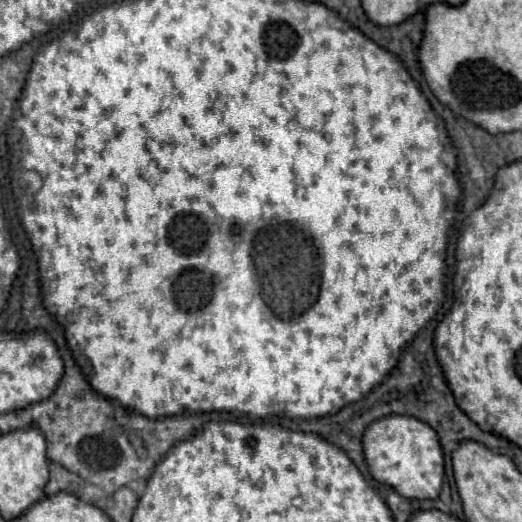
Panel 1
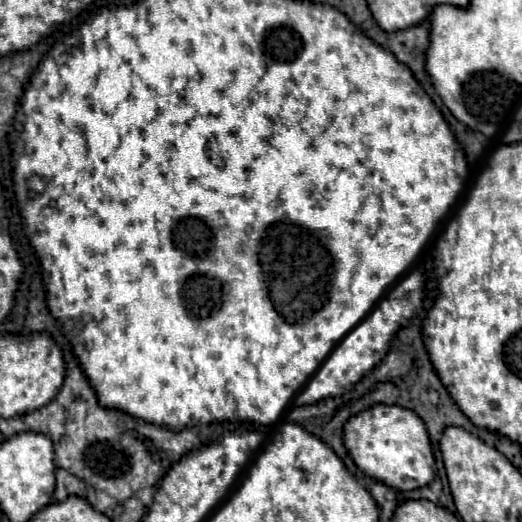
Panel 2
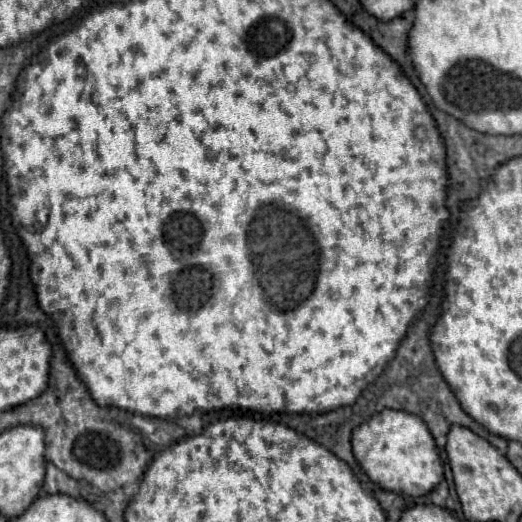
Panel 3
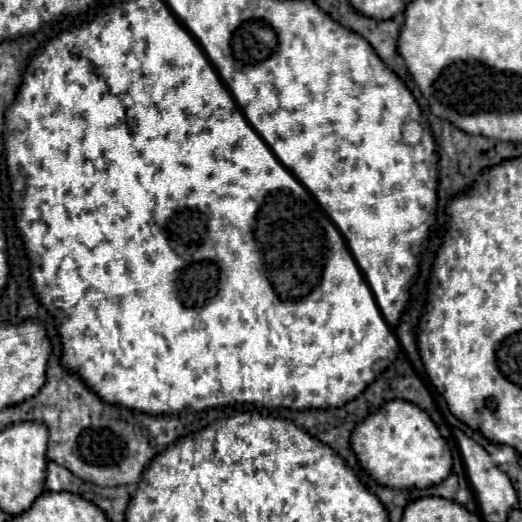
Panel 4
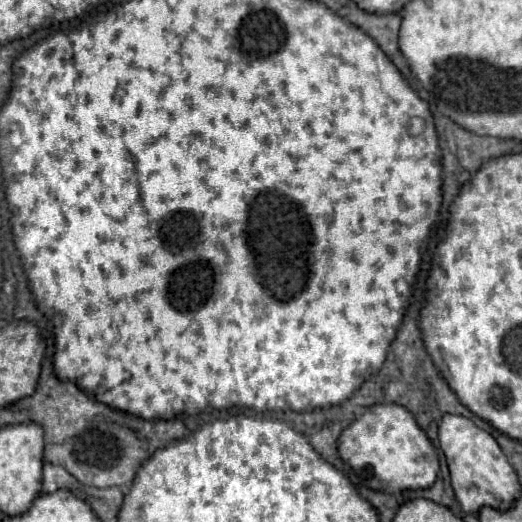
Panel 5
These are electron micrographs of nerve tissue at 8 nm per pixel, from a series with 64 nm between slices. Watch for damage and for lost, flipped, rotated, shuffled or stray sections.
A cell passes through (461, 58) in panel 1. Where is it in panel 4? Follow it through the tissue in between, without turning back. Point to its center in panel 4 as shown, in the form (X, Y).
(499, 49)

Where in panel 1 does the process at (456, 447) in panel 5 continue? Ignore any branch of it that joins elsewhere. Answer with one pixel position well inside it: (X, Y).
(499, 500)

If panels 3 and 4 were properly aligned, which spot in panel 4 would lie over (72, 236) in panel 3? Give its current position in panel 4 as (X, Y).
(76, 234)

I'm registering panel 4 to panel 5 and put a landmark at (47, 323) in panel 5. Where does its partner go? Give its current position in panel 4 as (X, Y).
(50, 321)

